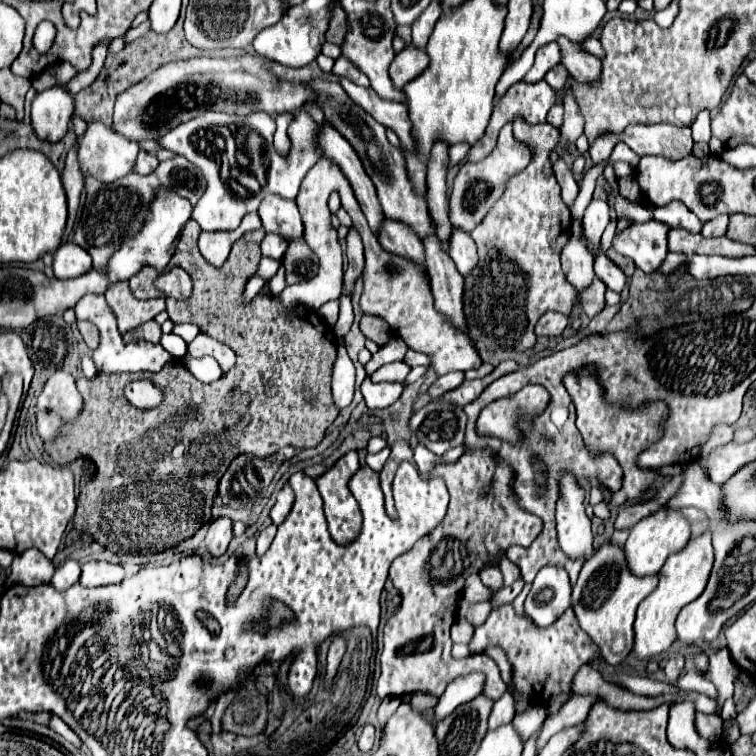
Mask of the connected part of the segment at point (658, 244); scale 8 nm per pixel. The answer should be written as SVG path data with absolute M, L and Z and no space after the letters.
M633 222L627 226L623 232L613 236L613 250L619 254L631 258L637 268L643 272L655 272L665 256L669 254L667 250L667 234L669 226L663 222Z

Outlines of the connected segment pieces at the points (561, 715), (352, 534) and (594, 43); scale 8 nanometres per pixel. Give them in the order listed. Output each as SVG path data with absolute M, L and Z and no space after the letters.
M573 696L573 698L569 698L569 702L565 702L561 706L559 712L547 716L545 722L543 722L543 726L541 726L541 732L537 736L537 752L559 730L565 730L565 728L581 724L587 718L587 712L589 712L589 708L591 708L593 702L595 702L595 696Z
M347 452L345 456L341 456L331 470L327 470L323 476L319 476L315 482L317 482L317 488L323 496L323 502L325 502L325 516L327 516L327 522L329 522L329 532L333 536L333 540L337 544L347 544L351 540L357 538L362 525L362 514L359 509L358 503L351 494L347 482L351 480L351 476L360 468L359 456L357 452Z
M590 36L587 38L583 43L582 47L587 50L589 53L596 56L598 59L603 59L605 56L605 52L599 42L599 40L594 37Z

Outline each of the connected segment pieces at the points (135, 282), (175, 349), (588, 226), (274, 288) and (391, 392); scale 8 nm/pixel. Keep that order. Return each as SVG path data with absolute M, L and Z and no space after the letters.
M143 268L139 270L139 274L135 274L135 278L129 280L131 284L131 292L139 298L139 300L147 300L147 298L157 298L161 296L161 292L153 286L153 280L159 272L151 270L151 268Z
M171 332L169 336L163 336L163 338L161 338L161 344L163 344L163 348L167 348L175 358L183 356L183 354L185 354L185 348L187 348L187 344L185 344L179 336L175 336L173 332Z
M591 200L583 216L583 234L591 244L597 244L609 224L609 206L605 200Z
M283 265L280 266L277 274L275 274L275 276L273 276L273 278L268 281L268 284L271 290L271 294L274 296L284 290L284 288L286 287L286 282L285 269L283 268Z
M365 376L361 384L361 392L367 408L379 410L395 403L405 388L405 382L373 382L371 376Z

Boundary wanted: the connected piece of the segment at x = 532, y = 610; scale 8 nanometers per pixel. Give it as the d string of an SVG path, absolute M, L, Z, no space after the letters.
M541 568L525 600L525 612L537 626L551 626L571 606L571 584L565 568Z

